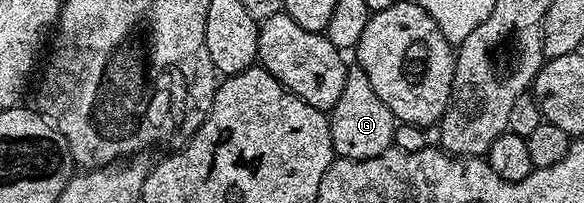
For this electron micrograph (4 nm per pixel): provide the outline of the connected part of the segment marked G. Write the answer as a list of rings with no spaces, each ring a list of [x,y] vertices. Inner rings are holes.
[[[359,68],[349,69],[346,84],[342,84],[342,96],[338,96],[338,104],[334,104],[328,114],[333,155],[350,160],[376,158],[386,153],[393,145],[397,125],[396,117],[392,115],[390,108],[382,104],[370,80],[366,80],[366,72]]]

